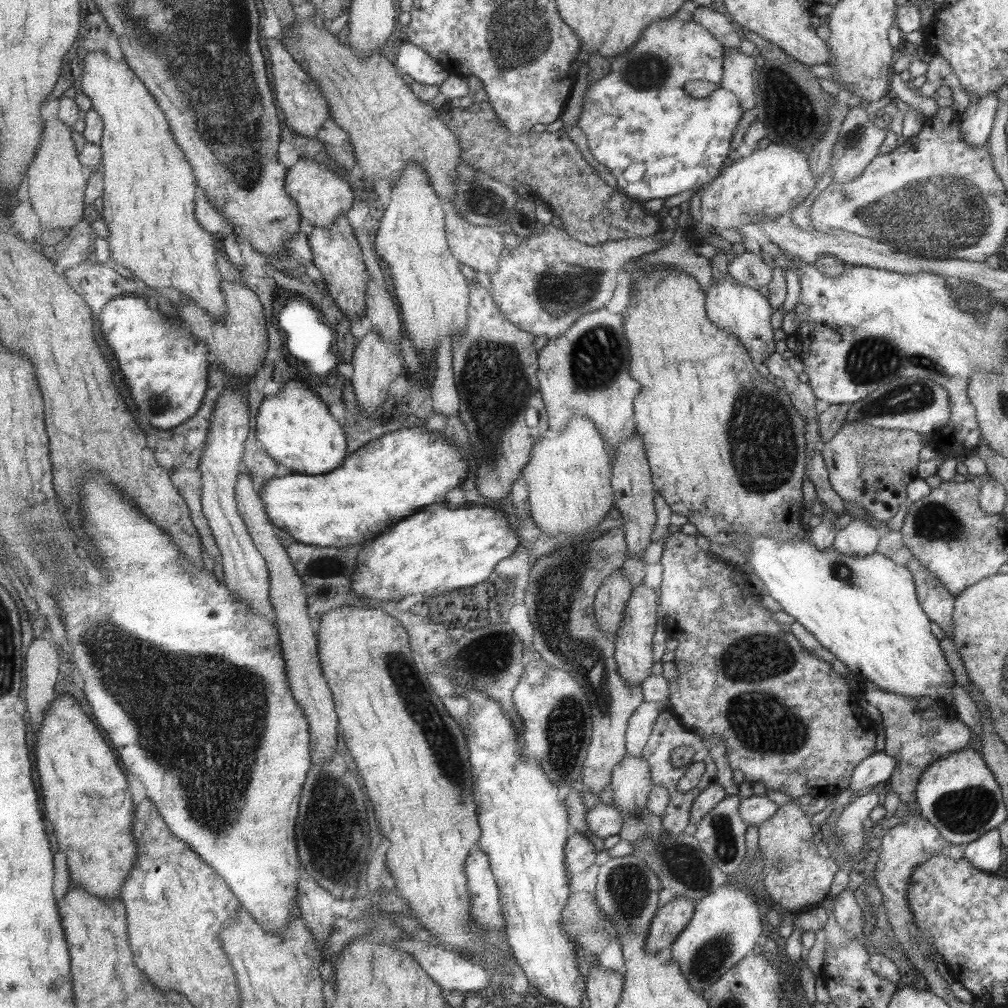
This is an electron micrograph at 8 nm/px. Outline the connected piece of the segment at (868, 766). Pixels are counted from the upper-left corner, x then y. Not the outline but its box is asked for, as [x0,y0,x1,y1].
[849,751,896,796]

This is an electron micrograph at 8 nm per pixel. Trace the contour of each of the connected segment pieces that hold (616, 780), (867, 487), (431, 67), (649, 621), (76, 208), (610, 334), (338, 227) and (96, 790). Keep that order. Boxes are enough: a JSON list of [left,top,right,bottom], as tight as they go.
[[611,755,653,815],[819,420,923,522],[395,41,451,86],[614,584,658,687],[28,118,90,230],[536,308,640,451],[310,214,370,322],[35,698,138,898]]

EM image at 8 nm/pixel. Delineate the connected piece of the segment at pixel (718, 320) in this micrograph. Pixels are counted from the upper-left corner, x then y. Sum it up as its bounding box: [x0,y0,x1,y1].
[704,274,775,364]

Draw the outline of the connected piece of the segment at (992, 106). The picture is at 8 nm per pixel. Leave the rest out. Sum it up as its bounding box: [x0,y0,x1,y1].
[960,92,997,148]

